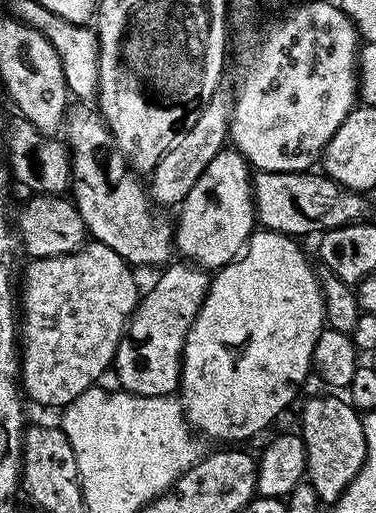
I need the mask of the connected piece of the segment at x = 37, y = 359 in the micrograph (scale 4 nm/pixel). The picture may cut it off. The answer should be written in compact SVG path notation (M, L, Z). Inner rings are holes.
M95 241L85 242L79 251L69 255L59 255L58 257L46 257L45 259L32 259L29 267L24 271L24 280L18 283L18 358L20 360L20 370L18 372L18 383L22 388L23 394L29 400L33 399L36 403L41 403L44 407L57 407L63 409L86 389L97 386L104 375L104 370L111 368L116 361L116 350L120 344L120 339L124 335L124 329L128 325L132 314L136 312L136 304L139 303L142 294L141 288L136 288L136 279L132 276L133 268L114 249Z

